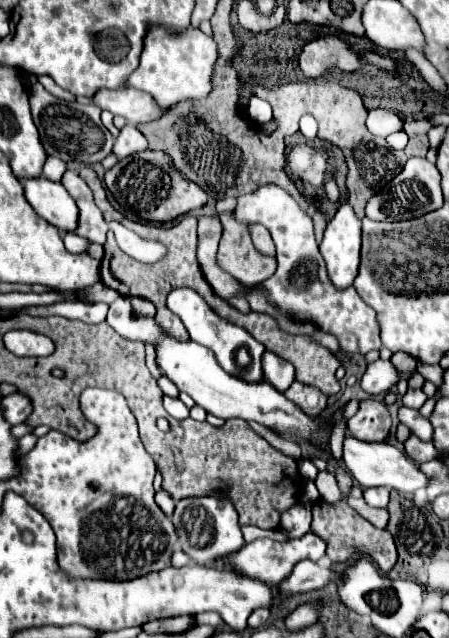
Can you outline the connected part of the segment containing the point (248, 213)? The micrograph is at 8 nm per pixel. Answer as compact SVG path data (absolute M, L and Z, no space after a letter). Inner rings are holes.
M262 186L252 194L240 196L234 208L234 218L238 222L258 222L270 230L276 244L278 268L268 280L256 286L266 292L268 302L284 318L312 324L318 330L332 334L338 340L340 348L344 348L346 352L368 354L370 350L380 350L382 344L378 336L376 312L368 304L364 304L364 300L352 286L346 290L336 290L330 284L324 260L314 240L312 220L300 210L300 206L288 192L278 186Z

